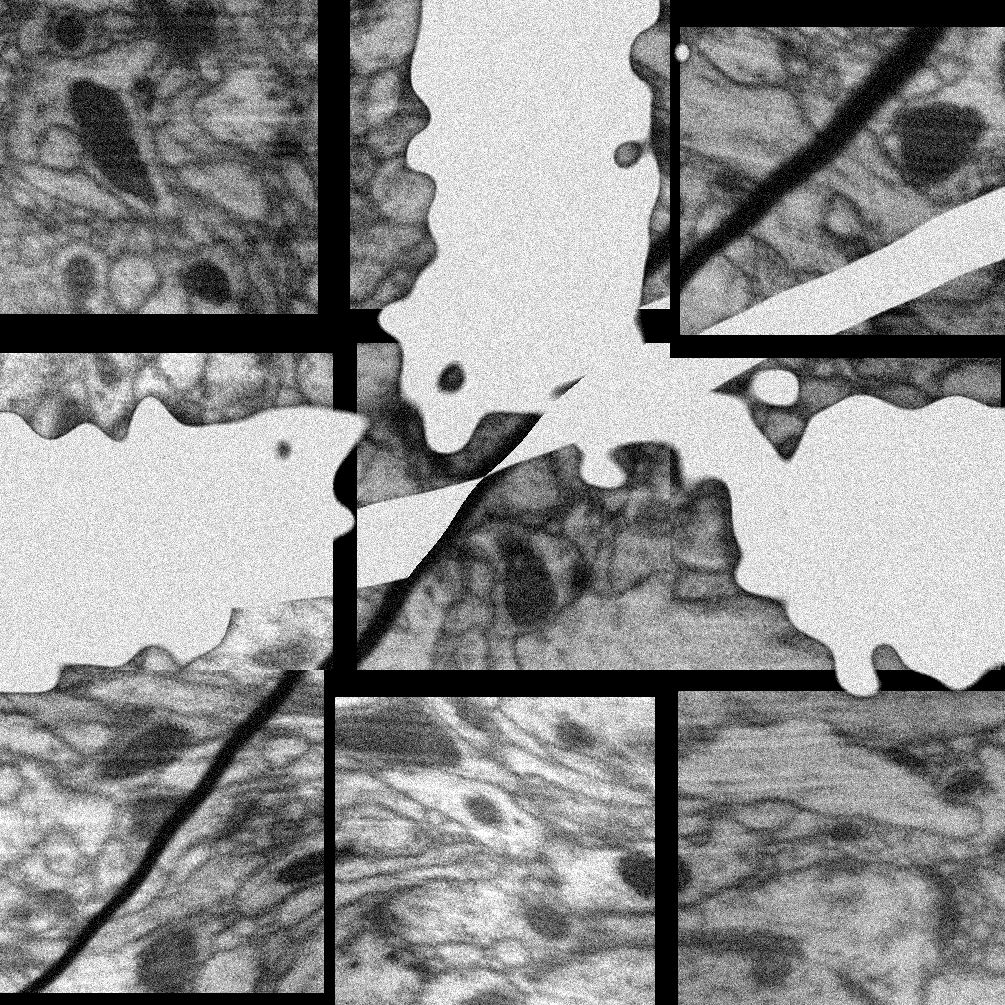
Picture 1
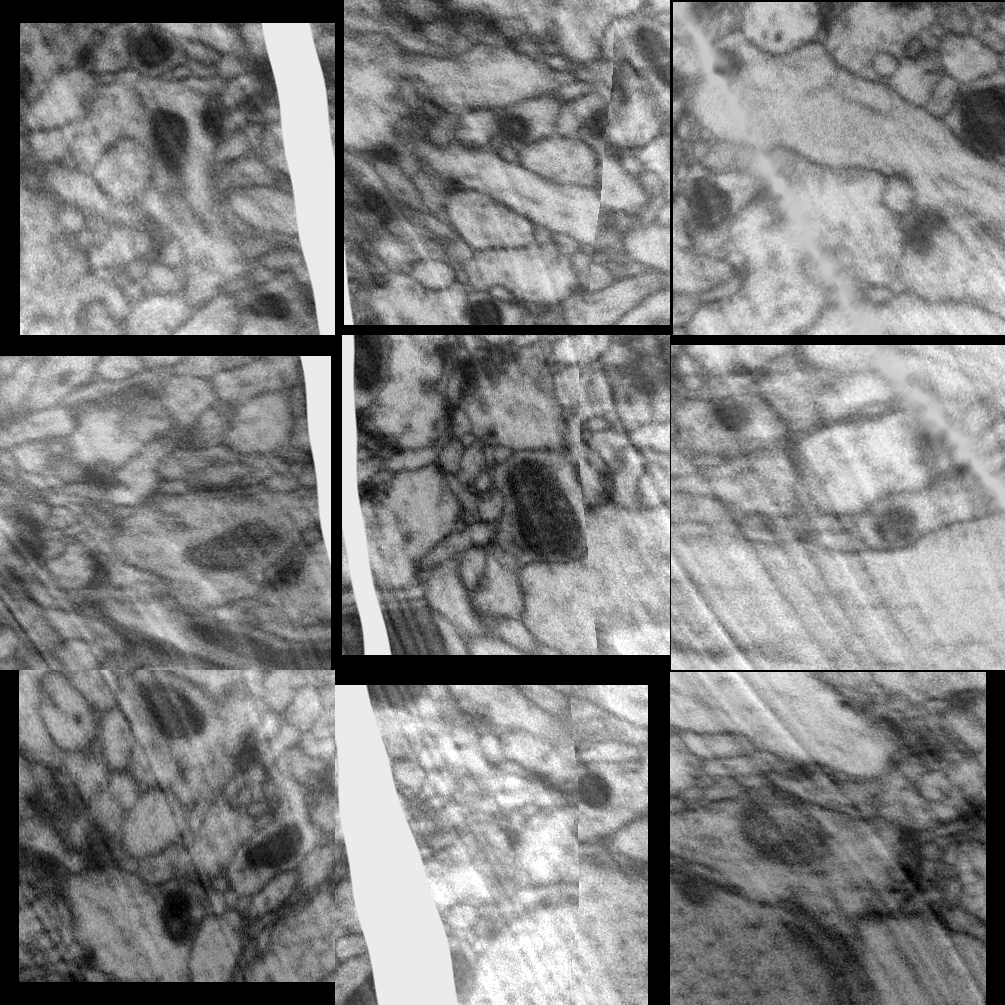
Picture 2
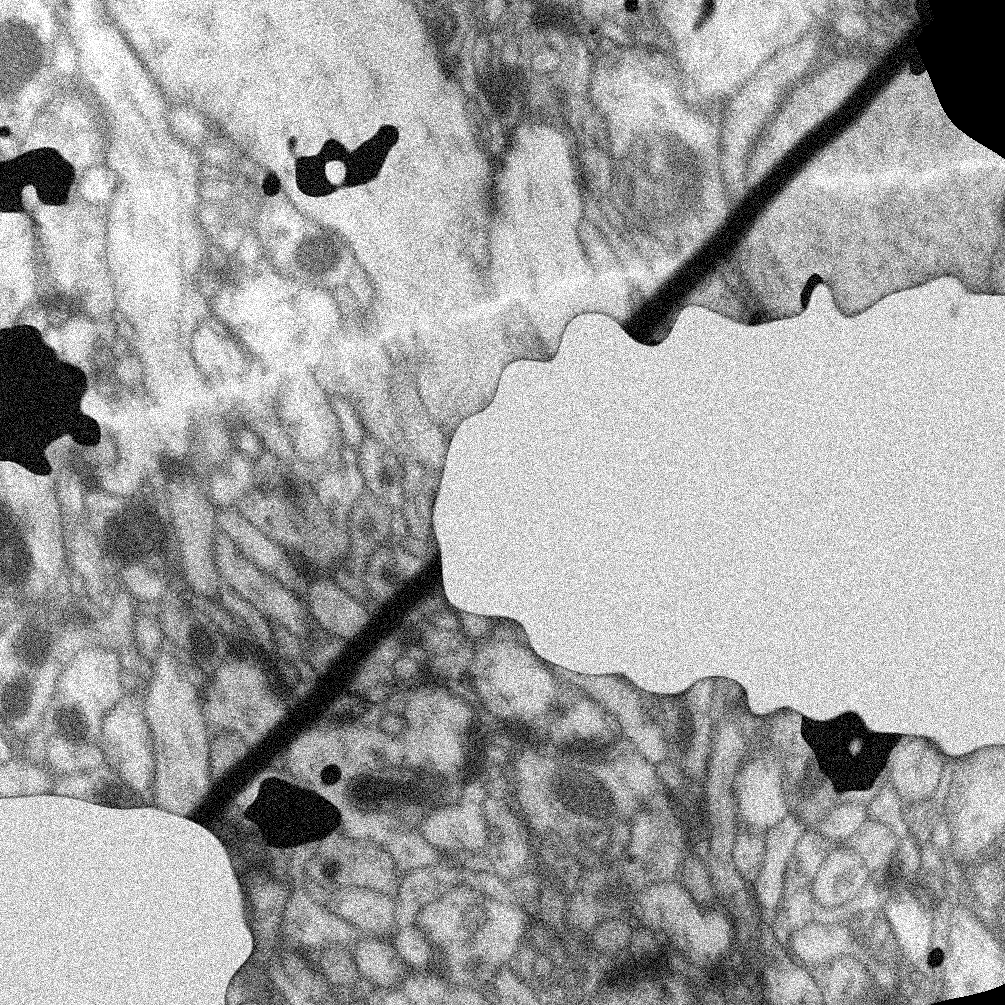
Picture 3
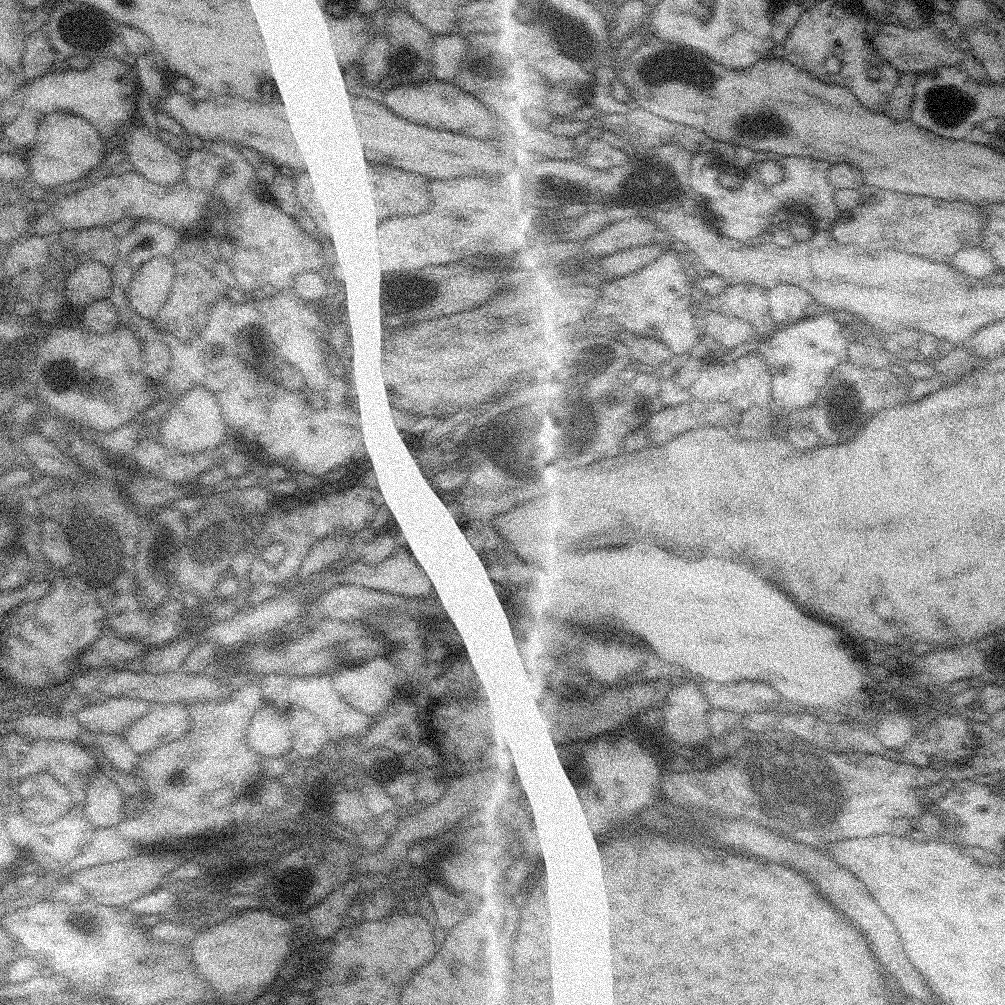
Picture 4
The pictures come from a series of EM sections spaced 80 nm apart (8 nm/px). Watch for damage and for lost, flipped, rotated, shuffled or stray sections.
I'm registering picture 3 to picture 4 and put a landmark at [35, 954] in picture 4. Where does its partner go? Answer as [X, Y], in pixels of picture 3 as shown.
[996, 830]

